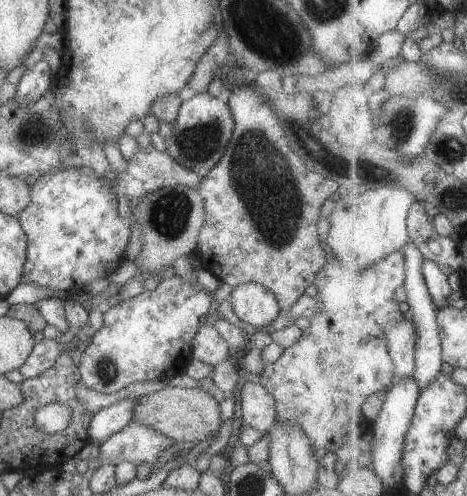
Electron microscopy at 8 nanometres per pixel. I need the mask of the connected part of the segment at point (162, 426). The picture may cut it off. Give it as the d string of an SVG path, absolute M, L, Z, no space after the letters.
M165 387L154 394L138 398L131 422L154 428L156 432L182 445L198 444L217 434L222 420L216 398L197 388Z

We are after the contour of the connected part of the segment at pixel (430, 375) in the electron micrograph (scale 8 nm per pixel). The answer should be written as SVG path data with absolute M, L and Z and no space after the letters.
M411 242L406 244L401 249L406 254L406 283L405 288L409 297L409 305L411 307L411 315L416 320L416 328L418 328L418 334L420 334L420 340L418 340L417 351L417 366L414 376L416 380L420 382L422 386L422 392L434 384L434 380L438 378L438 374L442 372L442 366L444 366L444 338L442 337L441 324L439 322L439 310L438 304L434 301L430 288L428 287L427 280L425 278L423 267L426 263L426 258L422 253L422 250L418 246Z

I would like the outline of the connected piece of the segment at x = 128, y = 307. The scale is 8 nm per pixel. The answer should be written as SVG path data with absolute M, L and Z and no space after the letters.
M175 275L162 280L154 290L142 292L106 310L103 314L104 326L91 338L84 353L76 355L83 384L109 395L128 389L133 383L162 381L166 378L171 380L178 374L184 375L184 368L193 360L192 342L201 328L200 318L212 306L210 295L210 287L205 280L195 283Z

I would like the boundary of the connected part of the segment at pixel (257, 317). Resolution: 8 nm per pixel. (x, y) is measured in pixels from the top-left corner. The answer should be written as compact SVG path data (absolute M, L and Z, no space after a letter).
M258 282L238 284L230 294L230 304L249 330L269 330L281 309L275 295Z

